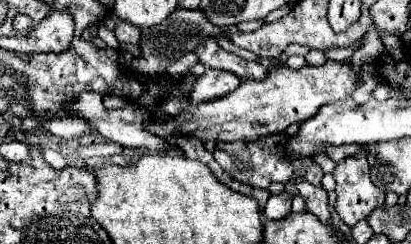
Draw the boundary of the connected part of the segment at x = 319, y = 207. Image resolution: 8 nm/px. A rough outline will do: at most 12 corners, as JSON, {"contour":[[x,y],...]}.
{"contour":[[305,178],[295,180],[307,210],[329,222],[327,190]]}

